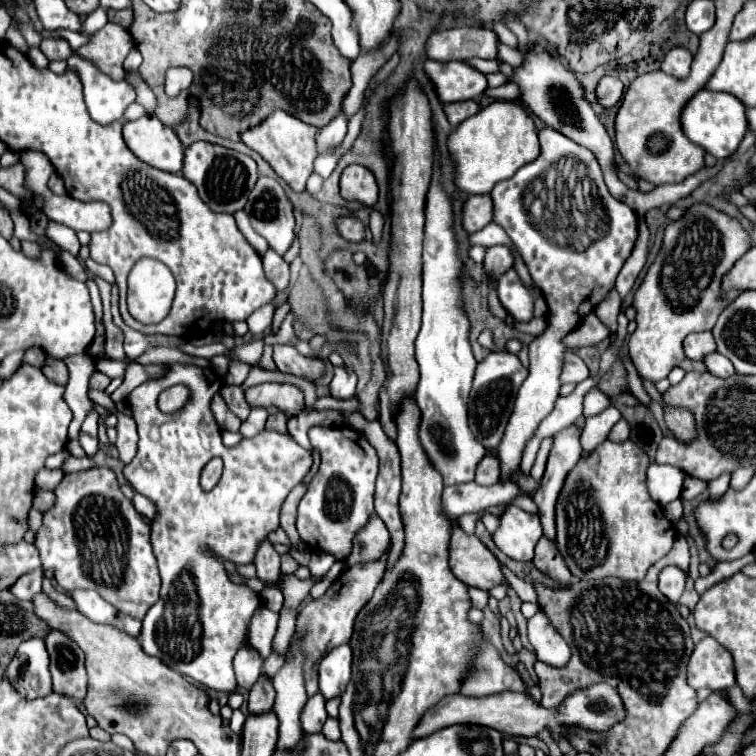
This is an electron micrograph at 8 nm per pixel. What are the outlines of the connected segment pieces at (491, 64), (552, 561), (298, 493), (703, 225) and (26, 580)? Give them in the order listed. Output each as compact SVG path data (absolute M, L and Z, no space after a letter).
M472 58L472 60L468 60L468 64L472 64L474 68L478 68L478 70L482 70L484 74L494 74L494 72L500 72L500 64L502 64L502 60L478 60L478 58Z
M540 538L536 546L536 556L534 556L534 566L546 574L548 578L556 580L562 588L568 588L574 582L574 576L570 574L568 566L562 562L562 556L558 554L556 544L552 544L548 538Z
M298 484L288 496L286 496L286 500L284 500L284 504L282 504L282 512L280 512L280 526L286 530L286 534L290 536L290 540L292 540L292 546L296 548L296 550L302 550L302 548L306 548L306 544L300 540L300 536L298 536L298 532L296 532L296 508L298 508L298 502L302 500L302 496L306 494L306 484Z
M694 204L684 218L668 224L662 250L634 294L638 326L628 340L628 354L642 380L656 384L666 378L686 358L682 350L684 338L692 332L712 330L720 310L738 296L734 292L726 300L720 300L722 276L748 248L750 236L740 222L712 210L708 204Z
M32 570L28 574L22 574L14 586L10 586L10 592L20 600L32 600L34 594L42 590L42 570Z

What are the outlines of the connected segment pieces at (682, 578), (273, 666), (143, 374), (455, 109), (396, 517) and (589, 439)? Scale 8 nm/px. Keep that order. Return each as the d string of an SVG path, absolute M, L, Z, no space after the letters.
M668 566L660 574L660 592L672 604L676 604L684 592L684 582L686 582L686 574L676 566Z
M270 654L270 658L268 658L268 660L264 662L264 666L262 666L262 674L268 676L268 678L272 678L272 676L282 668L282 662L284 662L282 656L278 656L278 654Z
M130 362L126 368L128 368L128 370L126 370L128 374L126 374L122 386L110 396L112 402L126 400L128 394L134 390L134 386L140 386L142 382L146 382L146 378L154 378L154 374L160 374L160 372L162 372L162 366L158 366L158 364L152 364L152 366L140 366L140 364Z
M466 100L466 102L452 102L452 104L444 104L444 112L452 124L452 128L456 128L460 122L464 122L466 118L478 114L480 104L476 100Z
M340 412L342 414L342 422L346 426L352 426L354 430L358 430L360 434L366 434L368 442L376 448L378 456L380 456L380 474L376 480L376 512L378 516L384 520L386 528L390 530L392 536L392 550L386 562L386 570L390 570L390 566L394 566L394 562L400 558L400 550L404 548L404 524L402 524L402 516L398 510L398 496L400 496L400 458L398 458L398 450L394 446L394 442L384 434L382 426L378 420L366 420L362 414L358 412Z
M608 406L598 416L586 418L586 426L582 430L582 456L588 456L598 444L606 440L606 434L612 430L612 426L620 420L620 412L614 406Z

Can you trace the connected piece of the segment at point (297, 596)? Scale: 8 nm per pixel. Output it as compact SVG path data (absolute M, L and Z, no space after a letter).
M282 574L282 582L278 584L282 594L284 594L284 608L298 608L300 602L308 596L310 588L314 586L314 582L318 582L320 578L310 578L310 580L298 580L294 574Z

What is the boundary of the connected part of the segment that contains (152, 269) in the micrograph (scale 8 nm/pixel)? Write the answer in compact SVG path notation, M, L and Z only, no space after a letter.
M152 258L139 260L129 273L127 285L128 310L138 322L154 324L154 322L160 322L170 312L176 292L176 281L170 274L170 270L166 270L166 266L162 266L162 262L154 262Z

